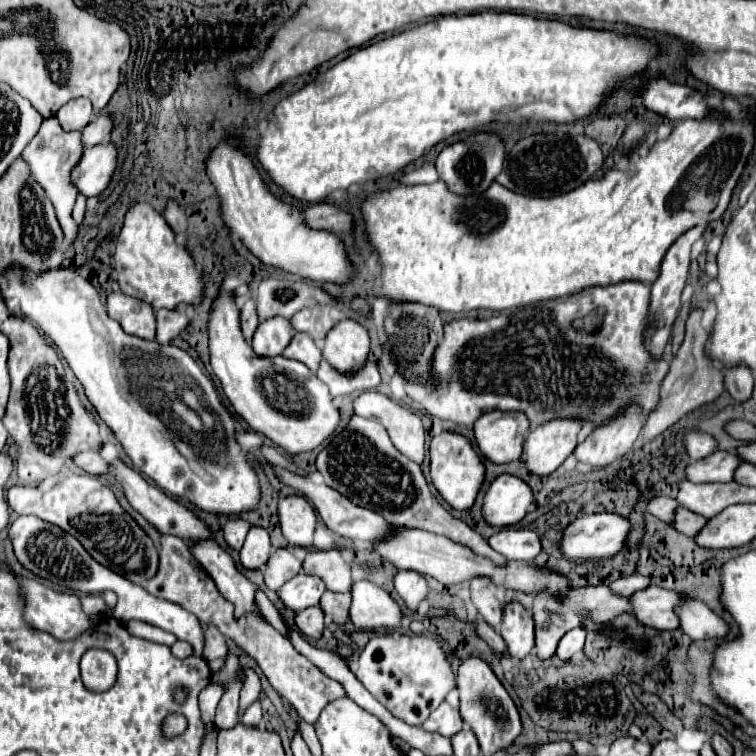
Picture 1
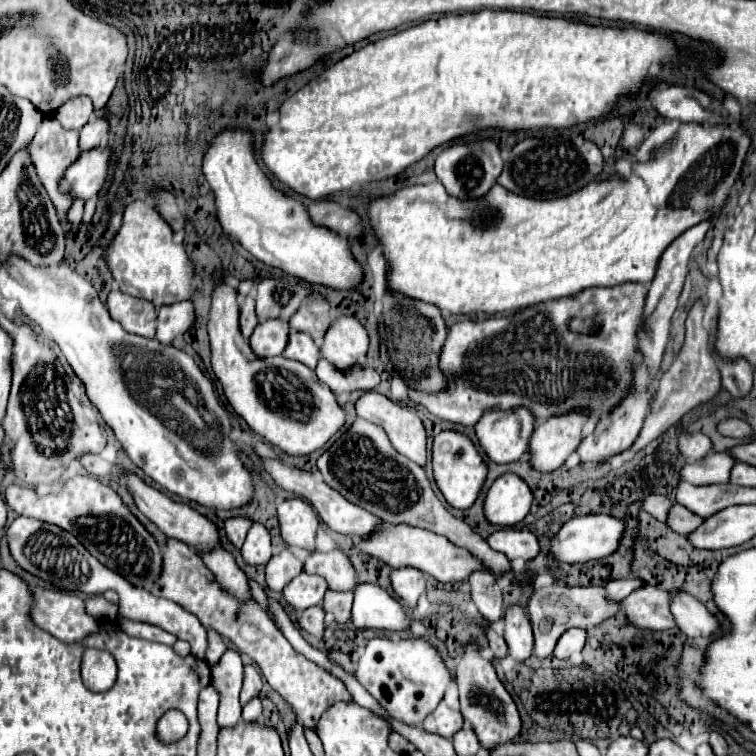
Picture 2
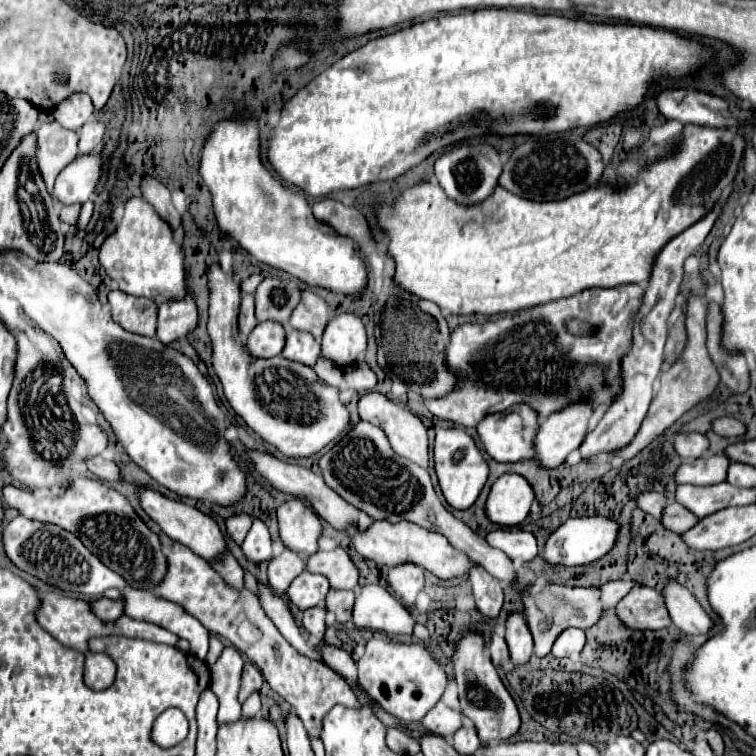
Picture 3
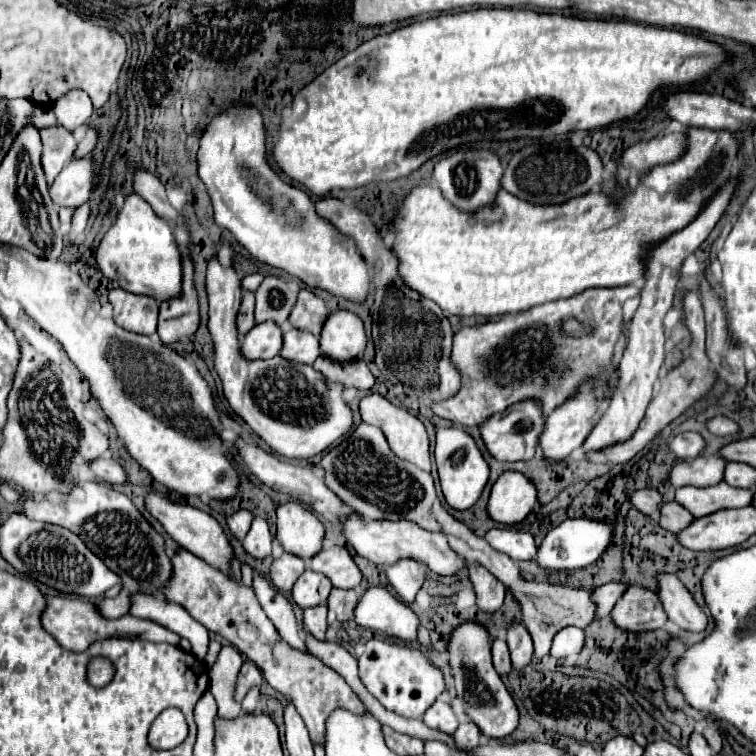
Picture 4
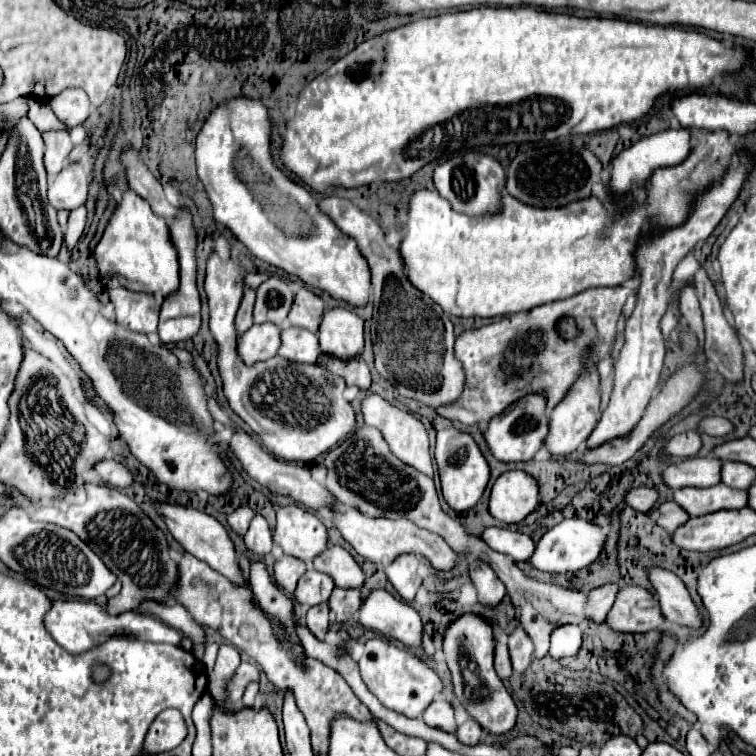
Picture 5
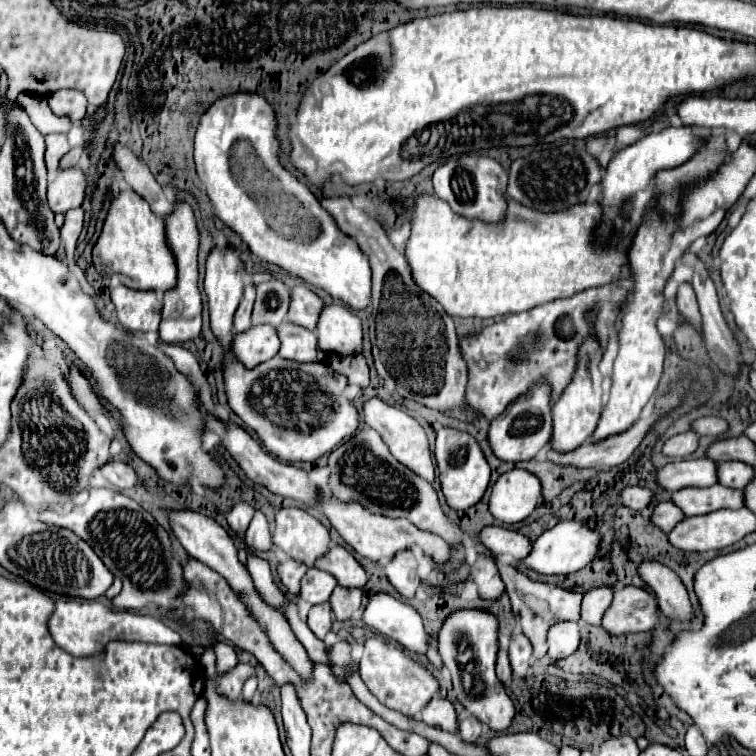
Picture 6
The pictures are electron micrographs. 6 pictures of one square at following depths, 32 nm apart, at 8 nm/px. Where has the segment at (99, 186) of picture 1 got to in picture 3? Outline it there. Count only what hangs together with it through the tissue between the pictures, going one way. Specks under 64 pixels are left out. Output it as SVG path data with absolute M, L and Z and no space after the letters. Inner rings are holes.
M98 154L78 156L70 162L54 184L54 198L60 204L84 204L92 194L102 176L102 162Z

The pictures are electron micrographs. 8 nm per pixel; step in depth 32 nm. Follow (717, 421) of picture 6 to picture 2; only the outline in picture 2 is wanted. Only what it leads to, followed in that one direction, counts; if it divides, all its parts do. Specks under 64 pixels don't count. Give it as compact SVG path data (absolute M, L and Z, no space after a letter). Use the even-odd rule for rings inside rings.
M726 418L718 422L718 432L722 436L732 436L732 438L746 438L752 430L744 420L738 418Z

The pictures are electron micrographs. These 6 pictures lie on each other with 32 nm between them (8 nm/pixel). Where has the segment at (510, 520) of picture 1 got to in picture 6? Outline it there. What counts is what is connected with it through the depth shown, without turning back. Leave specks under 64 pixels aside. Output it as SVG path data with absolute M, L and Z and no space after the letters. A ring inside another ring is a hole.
M510 470L500 476L492 488L490 512L504 524L516 524L526 520L542 494L542 482L528 470Z

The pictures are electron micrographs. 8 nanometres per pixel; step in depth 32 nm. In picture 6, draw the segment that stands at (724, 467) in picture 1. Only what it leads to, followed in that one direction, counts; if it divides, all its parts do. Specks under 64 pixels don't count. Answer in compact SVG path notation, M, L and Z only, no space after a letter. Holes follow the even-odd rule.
M708 458L674 460L656 470L656 484L666 492L684 486L712 486L716 482L716 462Z

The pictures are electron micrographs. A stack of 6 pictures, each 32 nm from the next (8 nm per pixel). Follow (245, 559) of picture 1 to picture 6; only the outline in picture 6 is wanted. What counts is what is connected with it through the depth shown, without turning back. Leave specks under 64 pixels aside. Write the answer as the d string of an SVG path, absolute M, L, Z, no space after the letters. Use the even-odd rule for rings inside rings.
M256 510L254 512L254 518L246 530L246 542L248 546L252 546L256 552L264 552L272 546L272 540L270 540L270 530L268 530L268 520L266 516Z

